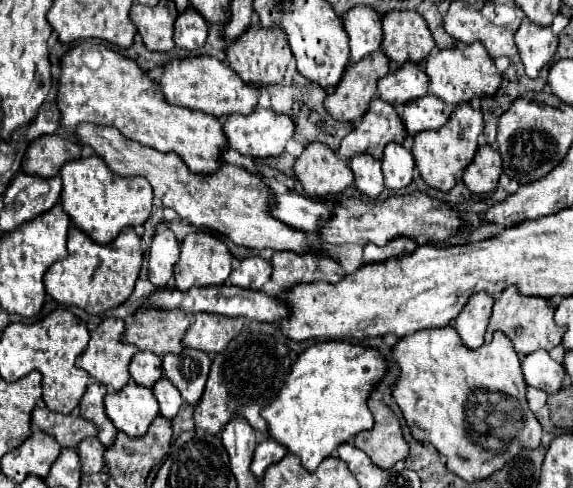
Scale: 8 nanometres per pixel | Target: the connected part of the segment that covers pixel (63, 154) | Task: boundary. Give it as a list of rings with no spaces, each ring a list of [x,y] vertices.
[[[41,136],[29,144],[21,170],[39,178],[51,178],[59,174],[65,162],[77,160],[79,154],[81,146],[73,140],[63,140],[59,136]]]

